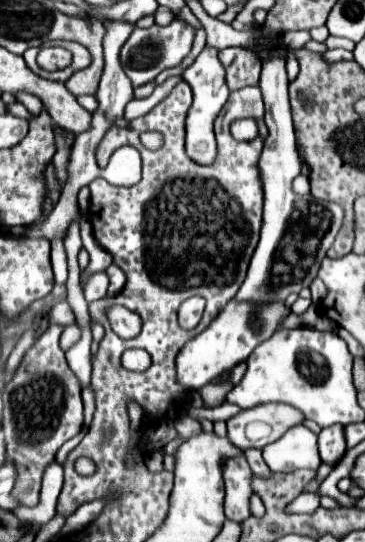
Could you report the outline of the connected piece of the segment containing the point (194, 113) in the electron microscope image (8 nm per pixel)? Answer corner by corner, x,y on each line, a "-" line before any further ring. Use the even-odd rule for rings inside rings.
206,46
200,52
200,56
194,60
194,64
182,72
182,78
190,84
194,92
194,106
188,110
188,118
186,118
186,154
194,162
210,166
216,160
216,138
214,138
212,122
230,96
230,90
226,84
226,70
218,60
218,50

